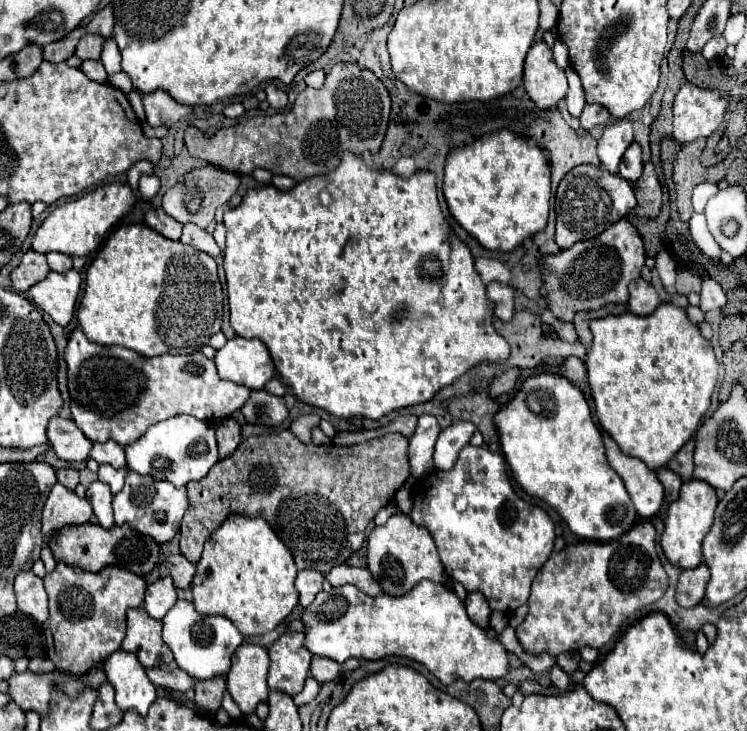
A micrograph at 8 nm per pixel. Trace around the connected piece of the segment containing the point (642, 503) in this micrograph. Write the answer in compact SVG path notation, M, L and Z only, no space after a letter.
M601 430L601 436L603 436L603 444L607 448L609 464L623 478L625 488L627 488L639 516L643 516L643 518L655 516L665 500L665 490L663 490L663 484L659 482L657 474L653 470L645 468L645 462L641 462L633 456L625 456L605 430Z

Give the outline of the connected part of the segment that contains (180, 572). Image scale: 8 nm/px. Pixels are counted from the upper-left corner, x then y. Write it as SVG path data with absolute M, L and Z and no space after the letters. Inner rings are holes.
M171 554L159 564L159 574L171 576L177 588L189 588L191 578L195 574L195 564L189 564L187 558L181 554Z

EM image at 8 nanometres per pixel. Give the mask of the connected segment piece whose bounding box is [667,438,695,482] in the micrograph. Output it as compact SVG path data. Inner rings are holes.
M691 438L691 440L677 452L677 456L667 464L667 468L671 468L673 472L677 472L685 482L693 478L693 448L695 448L695 440Z

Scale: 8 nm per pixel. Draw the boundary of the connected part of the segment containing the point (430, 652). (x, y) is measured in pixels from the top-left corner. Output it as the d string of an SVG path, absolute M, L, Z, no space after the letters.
M421 580L409 594L399 596L399 598L393 598L387 594L369 598L357 586L351 586L351 584L339 586L339 588L333 588L331 592L321 592L315 598L315 602L299 614L299 620L303 622L305 648L313 656L331 658L339 664L343 664L347 658L375 660L375 658L383 658L383 656L391 656L391 654L407 656L411 660L425 664L429 668L429 672L445 686L457 678L461 678L465 682L471 682L475 678L497 680L497 678L503 678L509 670L505 648L499 642L489 640L485 630L475 626L469 620L463 604L455 596L455 592L447 590L443 584L435 584L435 582L427 582L427 580Z

